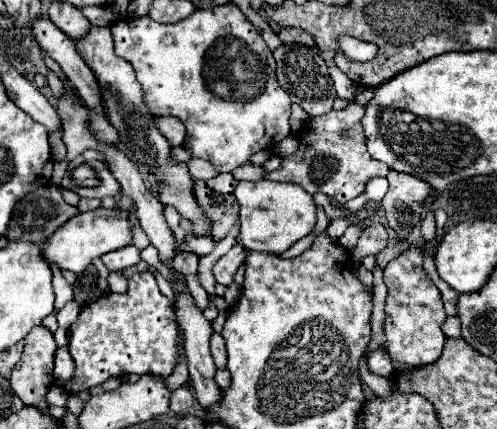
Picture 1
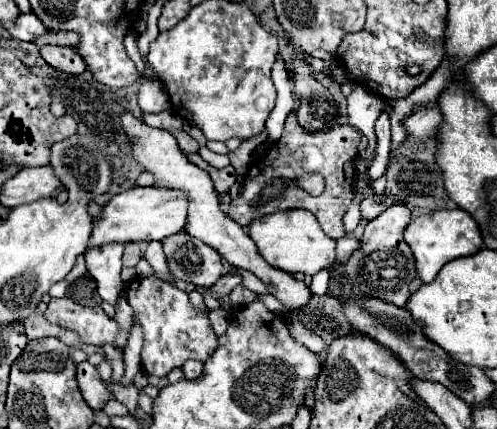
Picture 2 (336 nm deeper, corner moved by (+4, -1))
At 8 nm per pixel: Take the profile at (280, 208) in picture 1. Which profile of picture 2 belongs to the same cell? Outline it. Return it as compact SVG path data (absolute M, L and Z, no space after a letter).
M289 209L287 213L273 213L249 225L249 237L255 241L263 259L285 273L303 273L315 275L321 269L327 269L335 261L335 241L319 229L319 223L311 213L303 209Z

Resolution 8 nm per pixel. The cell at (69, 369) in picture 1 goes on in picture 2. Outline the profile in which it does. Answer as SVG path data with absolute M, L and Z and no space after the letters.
M87 361L77 365L77 383L79 383L79 389L81 389L87 405L93 411L101 411L105 407L105 403L113 397L111 391L107 389L105 381L101 379L97 367Z

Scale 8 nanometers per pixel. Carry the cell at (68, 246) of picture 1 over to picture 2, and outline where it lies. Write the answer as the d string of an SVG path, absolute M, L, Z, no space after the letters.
M133 187L115 195L103 209L103 217L93 221L89 247L105 243L131 243L131 241L161 241L185 229L187 223L187 195L177 189L159 187Z

